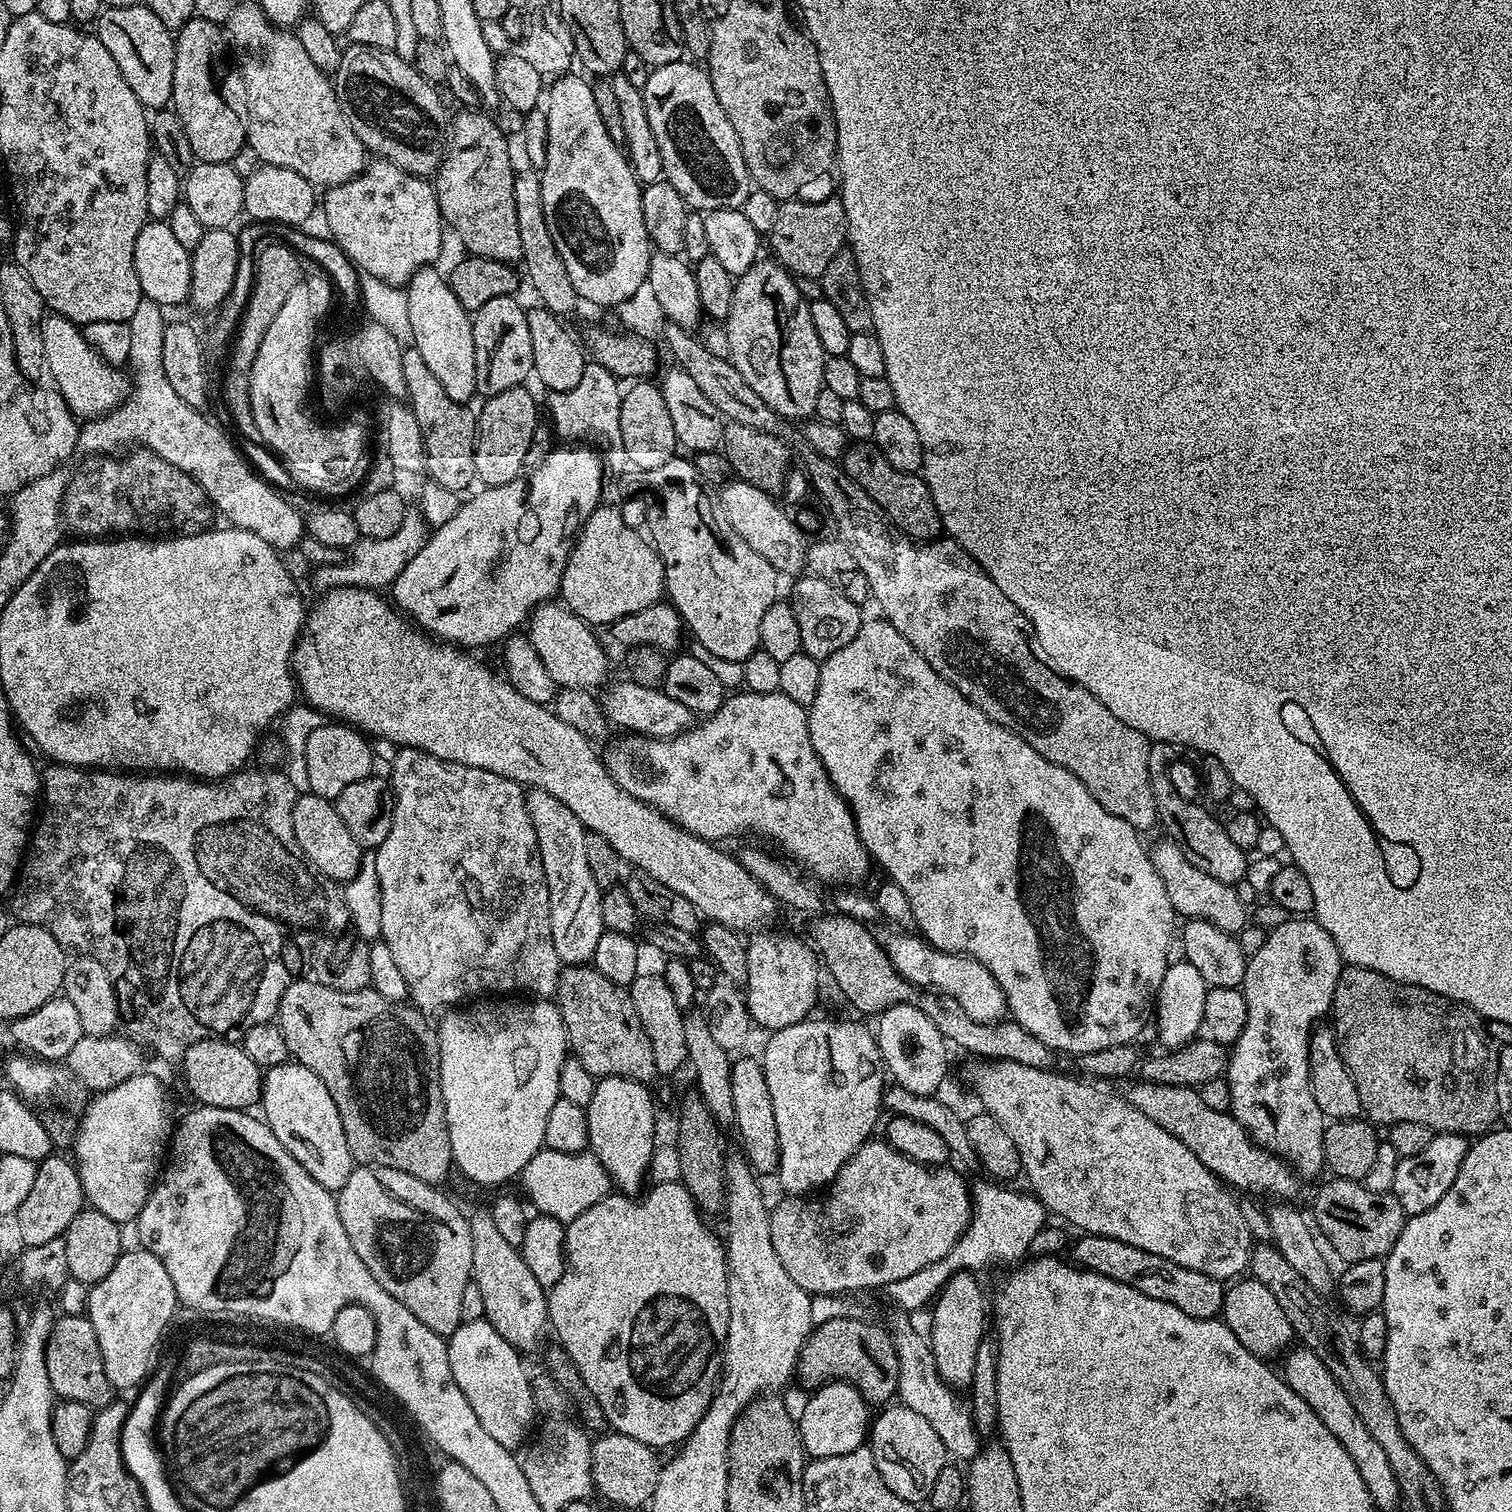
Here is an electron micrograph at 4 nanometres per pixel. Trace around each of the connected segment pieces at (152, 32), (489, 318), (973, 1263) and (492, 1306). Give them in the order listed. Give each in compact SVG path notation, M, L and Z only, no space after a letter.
M138 2L121 8L105 7L95 21L94 32L102 46L110 50L110 58L118 62L122 78L126 78L126 86L134 90L138 102L142 102L148 110L167 109L172 103L174 82L176 38L173 29L166 27L154 10Z
M511 295L490 298L486 306L475 309L472 320L472 337L476 355L476 378L485 393L505 392L525 383L532 366L532 343L528 312L520 309L520 304Z
M973 1179L969 1185L972 1196L972 1217L968 1222L967 1230L963 1232L949 1254L930 1266L923 1267L917 1273L910 1274L907 1278L888 1284L884 1289L884 1294L890 1301L904 1310L918 1310L924 1304L929 1305L939 1295L946 1281L955 1273L978 1272L978 1269L988 1262L1014 1262L1013 1264L1016 1264L1025 1259L1029 1253L1030 1242L1039 1230L1047 1225L1047 1208L1031 1193L1022 1194L1008 1190L1006 1188L1009 1187L1005 1185L983 1179Z
M480 1208L468 1216L472 1247L472 1279L482 1293L484 1319L521 1354L532 1352L549 1331L546 1288L534 1278L521 1256L521 1249L510 1246L498 1231L491 1211Z

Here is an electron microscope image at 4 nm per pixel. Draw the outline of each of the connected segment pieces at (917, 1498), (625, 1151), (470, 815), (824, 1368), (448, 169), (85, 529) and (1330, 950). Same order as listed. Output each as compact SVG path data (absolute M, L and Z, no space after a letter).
M888 1406L880 1417L870 1424L870 1447L874 1454L874 1466L878 1466L878 1474L882 1474L882 1482L898 1494L906 1502L920 1506L925 1503L934 1487L938 1473L943 1470L949 1454L942 1446L942 1438L922 1418L922 1414L914 1414L914 1410L903 1406Z
M606 1077L597 1083L594 1098L590 1098L586 1109L588 1114L588 1148L598 1158L598 1162L602 1162L602 1166L608 1172L608 1177L612 1179L613 1185L624 1194L636 1194L645 1187L648 1167L652 1161L652 1152L658 1146L656 1108L652 1105L652 1096L648 1091L649 1089L638 1081L628 1080L626 1077Z
M413 751L411 756L412 764L404 760L392 768L392 776L390 775L390 792L394 797L392 825L390 834L386 834L386 838L376 852L382 906L380 935L383 943L390 946L390 954L394 954L394 962L398 962L398 970L408 984L415 1007L429 1010L428 1008L436 1008L439 1004L456 1006L472 998L467 996L472 996L475 992L488 992L484 994L533 992L533 997L536 998L551 997L557 991L562 977L562 971L560 971L562 963L555 953L554 942L551 941L546 878L540 861L541 849L537 844L536 830L532 825L530 814L527 813L525 789L513 780L507 780L498 774L490 774L490 770L451 764L449 760L440 760L437 756L431 756L429 752Z
M838 1317L813 1327L796 1360L795 1379L808 1390L843 1380L845 1384L853 1384L869 1405L887 1405L891 1401L888 1399L896 1396L898 1386L896 1345L886 1329L868 1323L867 1319Z
M476 110L465 111L468 113L458 117L456 125L454 125L455 120L451 125L451 128L453 127L452 144L450 140L450 147L443 157L438 175L434 180L440 214L446 221L447 227L449 229L452 227L460 235L461 242L472 251L469 253L473 257L505 262L519 261L521 259L520 235L518 234L518 218L512 193L514 171L507 154L508 142L505 133L500 133L499 126L490 117L472 111Z
M137 447L129 452L132 452L129 456L97 459L100 461L93 466L92 472L80 472L69 479L62 516L67 527L69 524L80 535L77 537L108 538L113 534L171 532L191 534L205 531L213 523L214 509L193 476L178 470L178 466L170 466L166 458L148 448Z
M1293 918L1277 928L1271 929L1271 931L1267 933L1265 942L1262 944L1262 947L1258 949L1258 952L1248 957L1248 965L1246 966L1246 974L1244 975L1244 983L1242 985L1242 991L1246 1000L1246 1026L1242 1026L1242 1034L1236 1040L1236 1043L1231 1045L1226 1069L1226 1079L1229 1086L1230 1115L1246 1129L1248 1135L1251 1136L1260 1147L1287 1160L1301 1177L1316 1176L1320 1171L1323 1173L1326 1168L1324 1163L1324 1130L1326 1127L1326 1117L1322 1114L1322 1110L1318 1110L1318 1102L1314 1102L1314 1098L1312 1097L1312 1087L1310 1086L1310 1050L1308 1049L1308 1042L1312 1039L1314 1029L1323 1021L1320 1019L1322 1019L1323 1016L1325 1019L1325 1017L1329 1015L1332 1007L1332 999L1334 998L1334 990L1338 986L1338 978L1340 977L1340 969L1342 967L1342 961L1340 960L1342 960L1342 954L1334 942L1334 938L1330 934L1326 934L1326 930L1315 918Z

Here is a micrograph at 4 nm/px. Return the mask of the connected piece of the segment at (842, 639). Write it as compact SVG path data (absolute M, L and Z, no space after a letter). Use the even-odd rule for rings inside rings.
M804 574L792 588L790 603L794 610L794 618L798 622L798 634L800 635L800 647L814 659L821 661L834 650L842 650L854 634L858 634L862 623L861 605L850 602L850 598L838 594L830 582L811 574ZM801 579L801 580L800 580Z

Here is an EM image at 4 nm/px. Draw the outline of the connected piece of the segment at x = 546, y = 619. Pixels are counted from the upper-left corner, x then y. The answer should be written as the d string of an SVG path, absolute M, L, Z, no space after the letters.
M560 602L539 604L532 609L526 624L528 641L534 646L538 658L542 658L542 666L546 666L550 678L560 688L596 690L603 682L608 672L608 656L592 632L595 631Z

